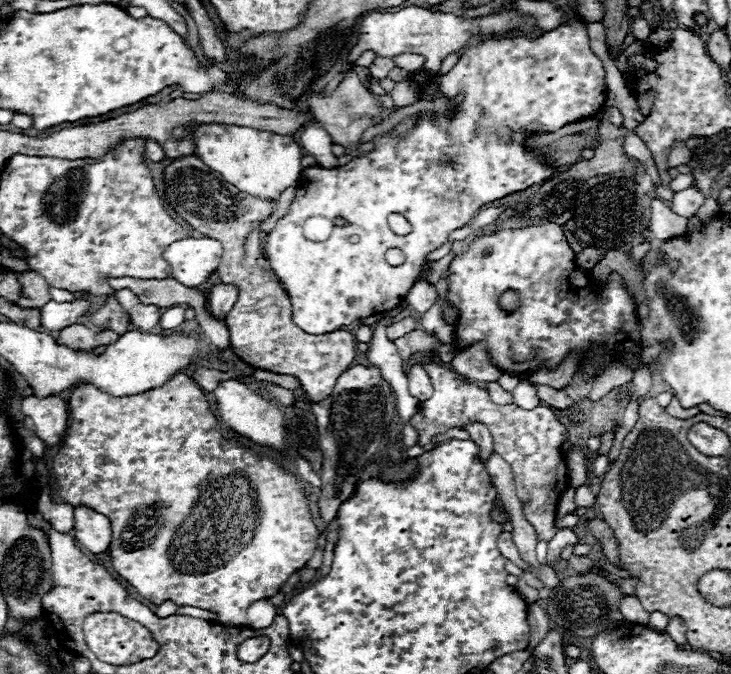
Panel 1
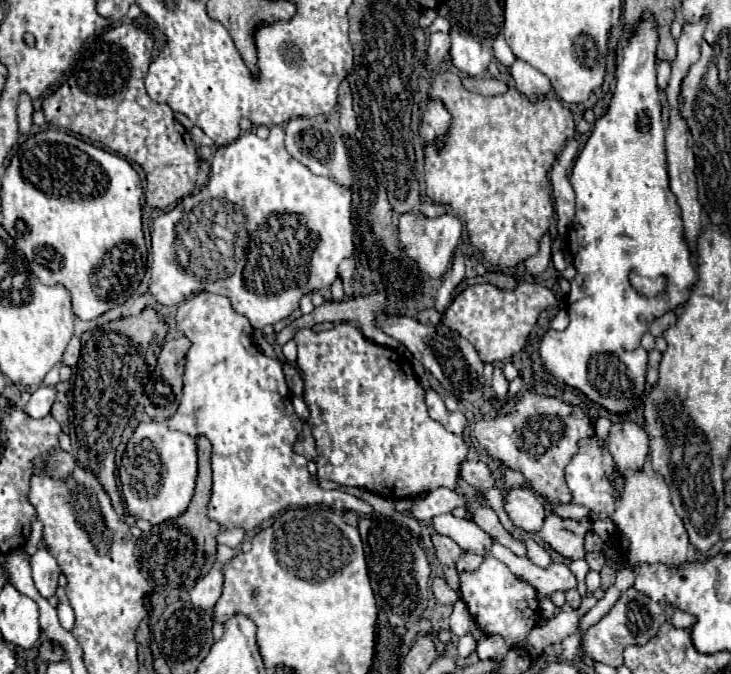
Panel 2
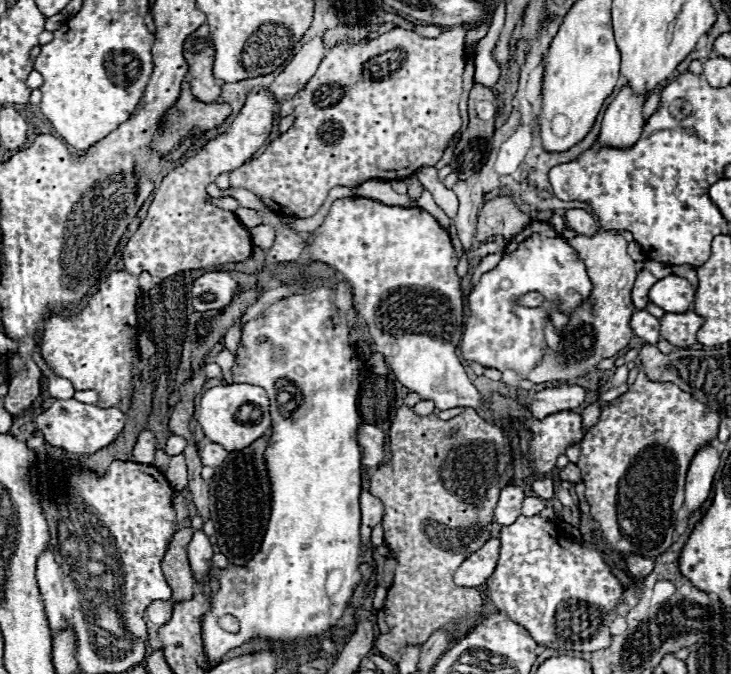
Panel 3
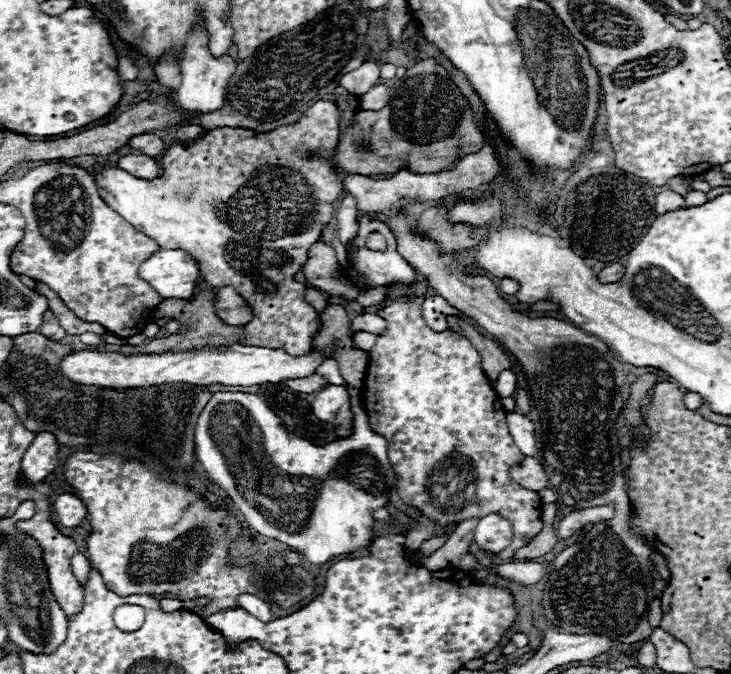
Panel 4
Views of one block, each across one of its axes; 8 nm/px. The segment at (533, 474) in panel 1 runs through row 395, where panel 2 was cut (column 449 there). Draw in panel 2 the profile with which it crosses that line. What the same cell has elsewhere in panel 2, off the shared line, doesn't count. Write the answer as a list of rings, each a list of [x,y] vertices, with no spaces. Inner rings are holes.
[[[354,322],[336,324],[332,330],[314,332],[302,328],[294,336],[298,344],[298,368],[304,380],[304,402],[308,404],[312,436],[318,452],[318,478],[340,486],[356,486],[384,498],[414,498],[440,486],[456,488],[460,462],[468,454],[462,436],[444,430],[426,410],[426,390],[418,382],[412,364],[392,348],[366,340]]]

